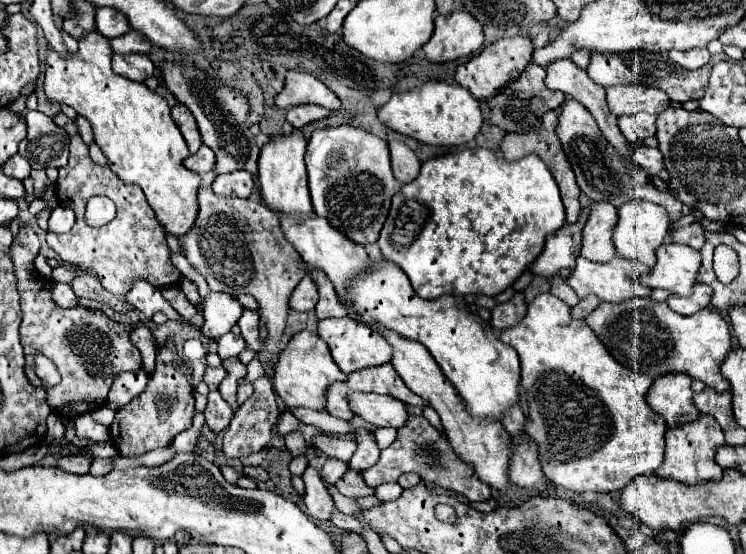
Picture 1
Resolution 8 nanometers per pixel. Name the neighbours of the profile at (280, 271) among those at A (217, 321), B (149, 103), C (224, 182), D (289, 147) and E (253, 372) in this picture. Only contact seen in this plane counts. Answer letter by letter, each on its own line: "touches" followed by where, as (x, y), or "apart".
A: touches (223, 292)
B: touches (196, 215)
C: touches (229, 196)
D: touches (269, 208)
E: touches (261, 363)

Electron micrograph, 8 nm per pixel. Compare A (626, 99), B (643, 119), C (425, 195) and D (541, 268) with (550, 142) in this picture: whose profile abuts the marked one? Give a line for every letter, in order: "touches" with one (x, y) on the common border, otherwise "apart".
A: apart
B: apart
C: touches (548, 170)
D: touches (577, 218)

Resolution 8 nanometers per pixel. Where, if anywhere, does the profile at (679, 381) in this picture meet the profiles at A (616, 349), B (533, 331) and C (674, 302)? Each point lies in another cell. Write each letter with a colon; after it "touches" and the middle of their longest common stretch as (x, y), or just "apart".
A: touches (675, 372)
B: touches (652, 408)
C: apart

